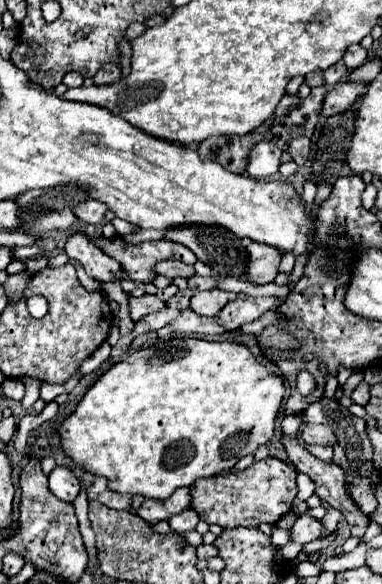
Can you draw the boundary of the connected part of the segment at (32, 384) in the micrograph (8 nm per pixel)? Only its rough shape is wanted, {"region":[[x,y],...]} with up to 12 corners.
{"region":[[23,378],[25,396],[23,408],[31,408],[39,400],[41,382],[35,378]]}

